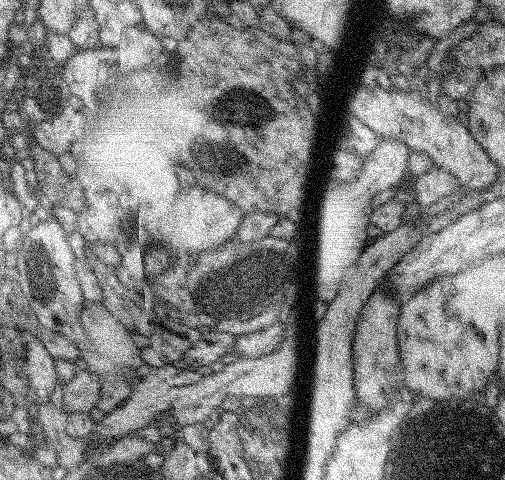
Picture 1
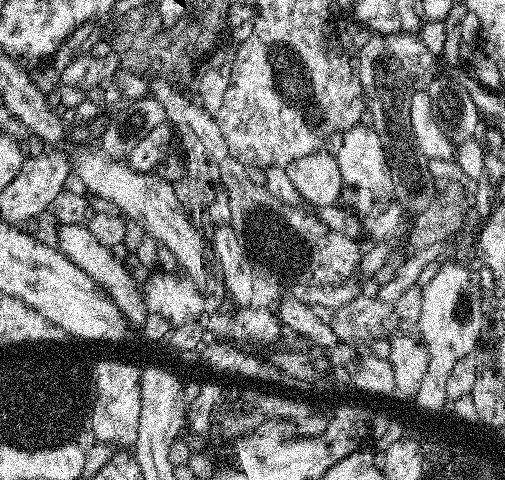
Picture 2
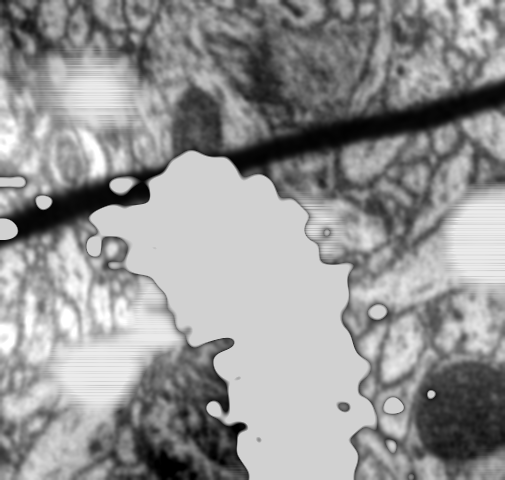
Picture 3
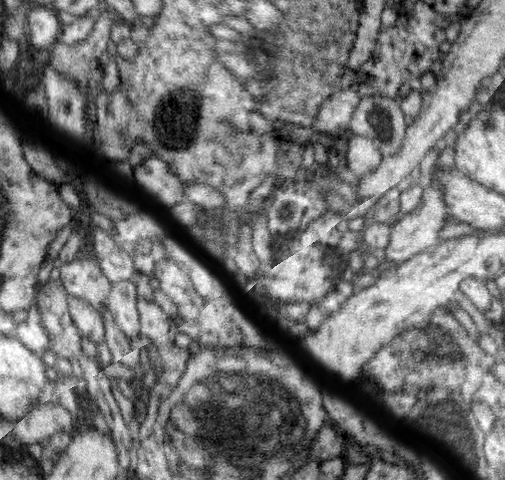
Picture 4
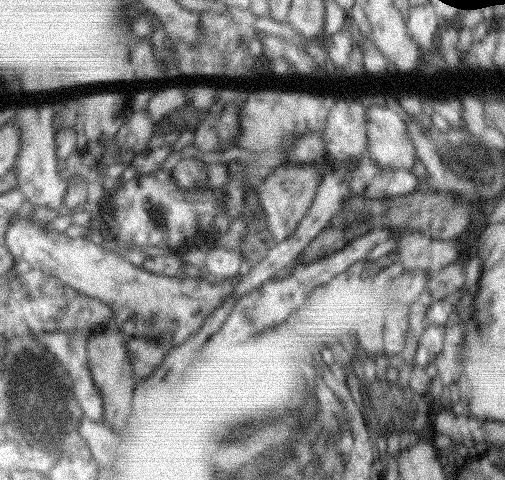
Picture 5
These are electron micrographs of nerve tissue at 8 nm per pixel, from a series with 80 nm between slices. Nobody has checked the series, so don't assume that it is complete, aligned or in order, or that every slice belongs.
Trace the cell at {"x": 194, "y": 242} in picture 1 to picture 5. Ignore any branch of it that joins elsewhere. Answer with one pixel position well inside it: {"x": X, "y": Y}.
{"x": 346, "y": 135}

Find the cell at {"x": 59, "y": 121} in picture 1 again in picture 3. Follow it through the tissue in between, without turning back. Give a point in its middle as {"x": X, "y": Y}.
{"x": 97, "y": 157}

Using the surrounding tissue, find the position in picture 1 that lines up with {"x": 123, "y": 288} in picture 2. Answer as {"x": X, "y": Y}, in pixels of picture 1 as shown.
{"x": 373, "y": 257}

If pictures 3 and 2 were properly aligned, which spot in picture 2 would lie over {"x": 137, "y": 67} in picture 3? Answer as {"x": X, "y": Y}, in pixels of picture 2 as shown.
{"x": 338, "y": 31}

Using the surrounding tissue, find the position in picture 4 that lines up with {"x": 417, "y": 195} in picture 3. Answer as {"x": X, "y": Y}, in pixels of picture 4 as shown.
{"x": 371, "y": 248}

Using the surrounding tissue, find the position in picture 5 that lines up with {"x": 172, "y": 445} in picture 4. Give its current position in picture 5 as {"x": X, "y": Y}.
{"x": 343, "y": 435}

